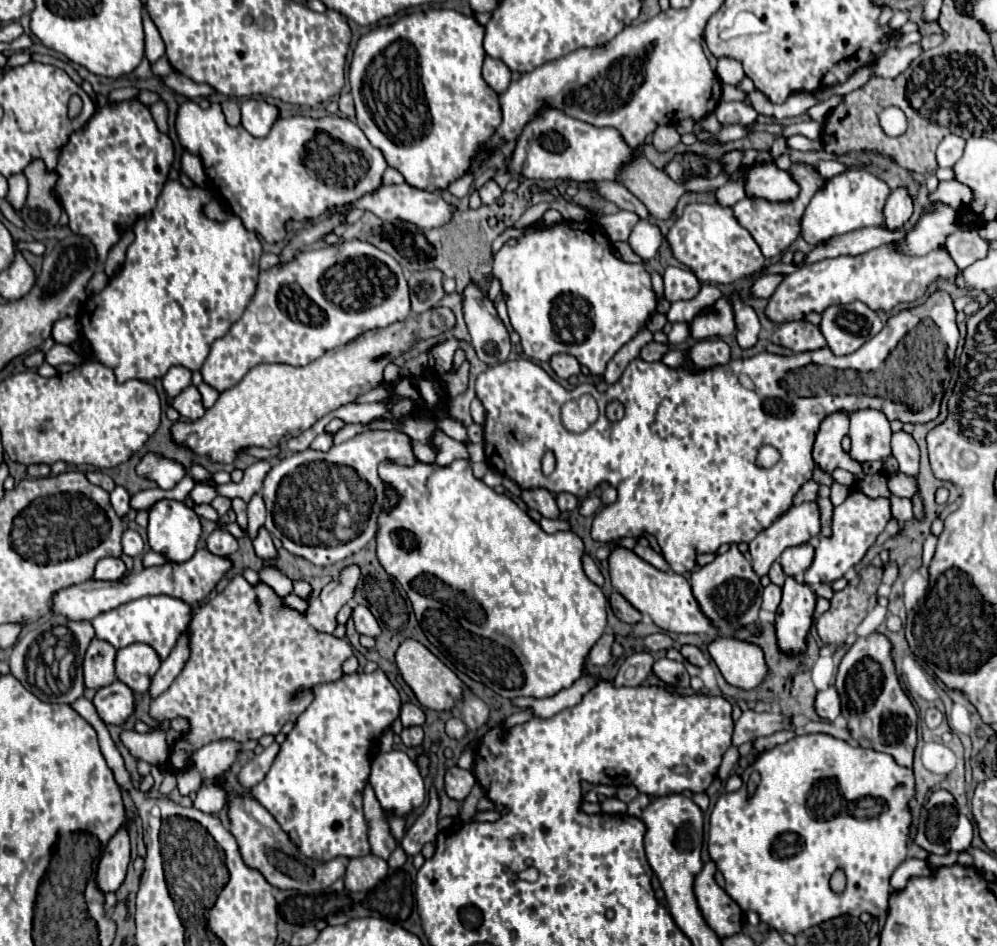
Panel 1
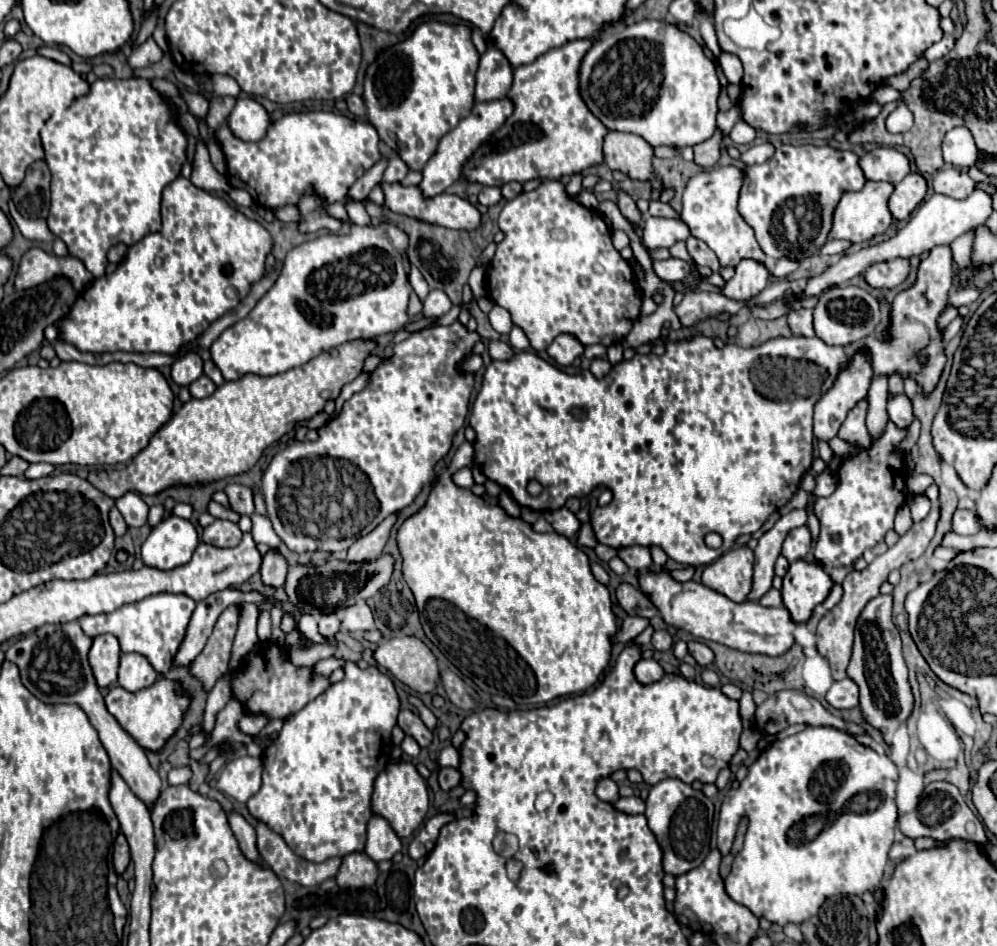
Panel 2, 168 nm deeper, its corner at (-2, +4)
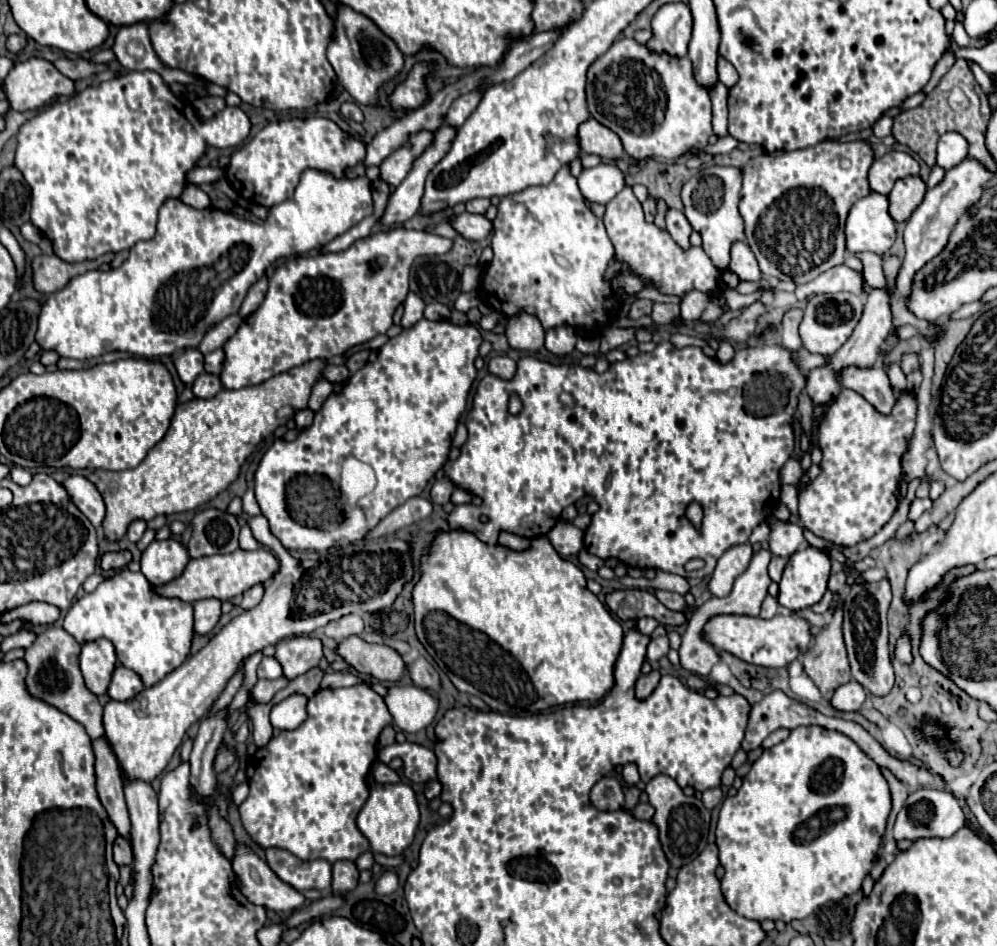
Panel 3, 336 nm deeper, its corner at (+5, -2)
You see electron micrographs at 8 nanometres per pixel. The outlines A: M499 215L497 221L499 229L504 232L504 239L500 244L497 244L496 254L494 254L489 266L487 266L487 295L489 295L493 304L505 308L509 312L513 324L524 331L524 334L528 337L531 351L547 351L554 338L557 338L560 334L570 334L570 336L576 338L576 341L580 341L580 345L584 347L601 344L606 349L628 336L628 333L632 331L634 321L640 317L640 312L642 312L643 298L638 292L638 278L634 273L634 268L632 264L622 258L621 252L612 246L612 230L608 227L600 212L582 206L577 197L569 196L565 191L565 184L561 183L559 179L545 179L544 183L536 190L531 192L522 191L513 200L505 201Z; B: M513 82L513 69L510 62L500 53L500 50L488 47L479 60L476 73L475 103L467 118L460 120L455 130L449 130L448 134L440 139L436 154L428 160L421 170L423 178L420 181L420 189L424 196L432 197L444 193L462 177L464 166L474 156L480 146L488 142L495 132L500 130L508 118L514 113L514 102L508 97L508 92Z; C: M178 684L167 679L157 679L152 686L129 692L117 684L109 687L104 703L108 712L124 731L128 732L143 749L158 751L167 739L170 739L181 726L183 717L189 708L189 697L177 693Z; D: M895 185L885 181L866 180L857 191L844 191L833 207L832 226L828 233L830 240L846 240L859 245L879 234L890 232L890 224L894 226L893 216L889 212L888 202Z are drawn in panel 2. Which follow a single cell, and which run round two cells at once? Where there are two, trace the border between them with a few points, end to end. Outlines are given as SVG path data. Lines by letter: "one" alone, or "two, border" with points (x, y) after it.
A: one
B: two, border (507, 97), (491, 99), (489, 101), (477, 101), (475, 103)
C: one
D: one

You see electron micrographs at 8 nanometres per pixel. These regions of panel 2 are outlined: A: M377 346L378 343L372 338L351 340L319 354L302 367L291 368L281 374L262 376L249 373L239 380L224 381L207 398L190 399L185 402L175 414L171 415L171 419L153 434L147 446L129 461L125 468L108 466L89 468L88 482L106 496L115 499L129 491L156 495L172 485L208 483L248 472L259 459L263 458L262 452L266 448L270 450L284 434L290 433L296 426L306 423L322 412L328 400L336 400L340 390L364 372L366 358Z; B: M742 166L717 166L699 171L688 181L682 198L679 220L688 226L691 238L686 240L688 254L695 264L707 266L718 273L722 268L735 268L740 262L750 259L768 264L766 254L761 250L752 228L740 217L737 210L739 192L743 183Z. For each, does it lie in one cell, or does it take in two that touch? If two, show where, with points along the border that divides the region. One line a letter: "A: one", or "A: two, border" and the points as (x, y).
A: one
B: two, border (691, 237), (697, 237), (707, 246), (717, 257), (720, 268)

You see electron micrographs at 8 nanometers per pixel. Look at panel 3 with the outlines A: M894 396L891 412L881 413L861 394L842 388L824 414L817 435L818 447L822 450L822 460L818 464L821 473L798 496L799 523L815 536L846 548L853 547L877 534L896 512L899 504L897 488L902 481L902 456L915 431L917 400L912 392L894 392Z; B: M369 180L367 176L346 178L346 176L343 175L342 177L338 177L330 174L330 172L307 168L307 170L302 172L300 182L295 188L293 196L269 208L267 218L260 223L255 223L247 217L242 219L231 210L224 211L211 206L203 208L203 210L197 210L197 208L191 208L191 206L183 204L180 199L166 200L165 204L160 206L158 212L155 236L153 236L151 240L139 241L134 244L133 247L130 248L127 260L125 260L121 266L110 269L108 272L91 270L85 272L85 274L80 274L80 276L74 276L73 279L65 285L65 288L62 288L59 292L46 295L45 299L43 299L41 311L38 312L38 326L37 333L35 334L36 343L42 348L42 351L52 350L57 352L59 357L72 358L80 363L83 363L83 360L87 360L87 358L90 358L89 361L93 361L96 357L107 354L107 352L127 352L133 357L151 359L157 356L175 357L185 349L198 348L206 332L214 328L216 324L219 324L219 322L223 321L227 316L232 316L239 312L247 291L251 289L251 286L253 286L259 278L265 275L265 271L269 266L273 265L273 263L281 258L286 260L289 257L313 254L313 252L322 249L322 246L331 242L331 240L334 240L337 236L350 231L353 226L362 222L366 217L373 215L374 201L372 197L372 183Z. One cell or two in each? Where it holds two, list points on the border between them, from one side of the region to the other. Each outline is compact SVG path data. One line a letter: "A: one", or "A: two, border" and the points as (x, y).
A: one
B: one

